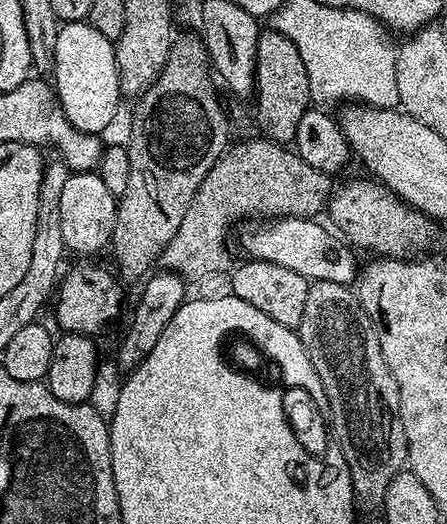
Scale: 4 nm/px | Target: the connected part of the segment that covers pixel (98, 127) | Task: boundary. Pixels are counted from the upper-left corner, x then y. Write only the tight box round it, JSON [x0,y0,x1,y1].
[51,21,123,134]

